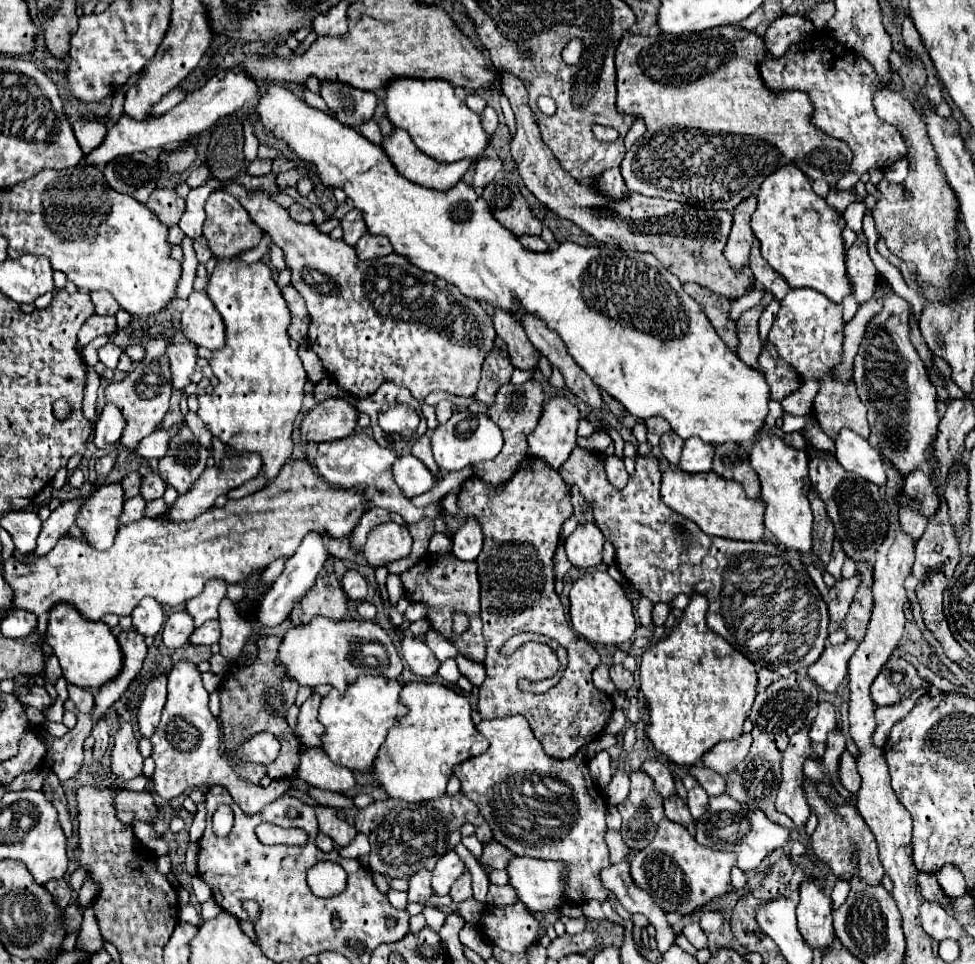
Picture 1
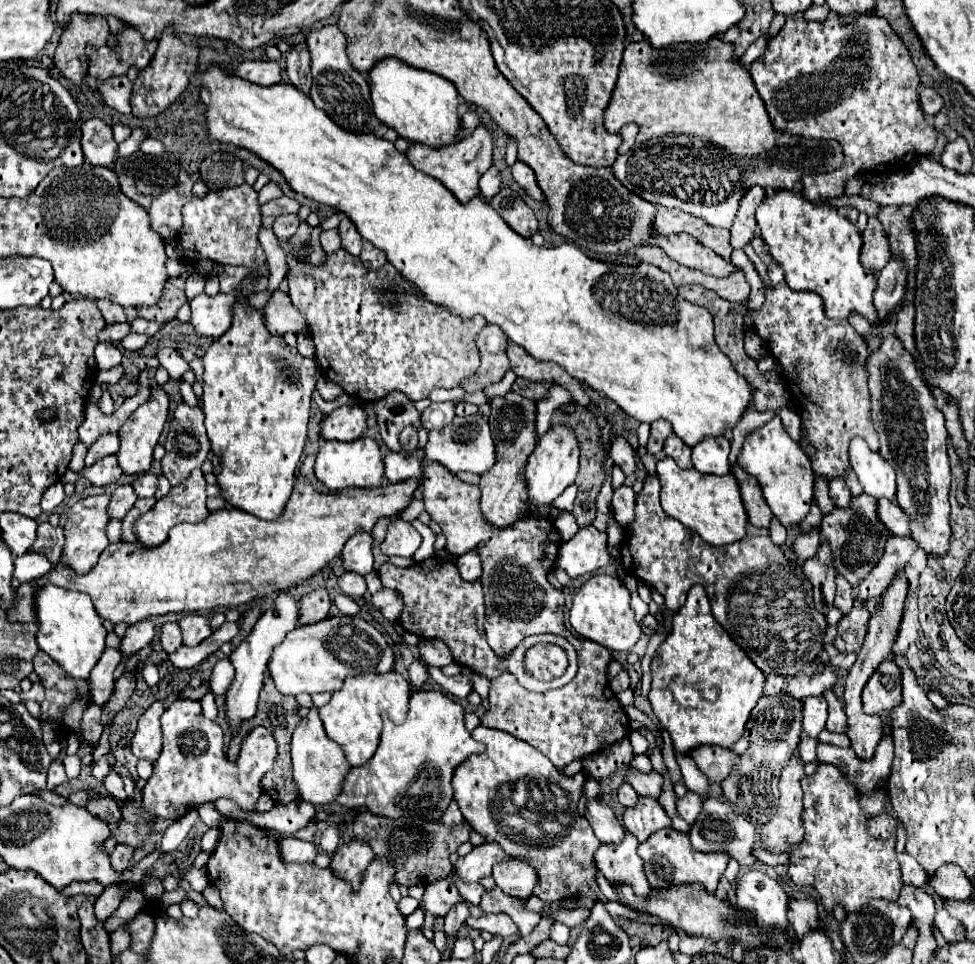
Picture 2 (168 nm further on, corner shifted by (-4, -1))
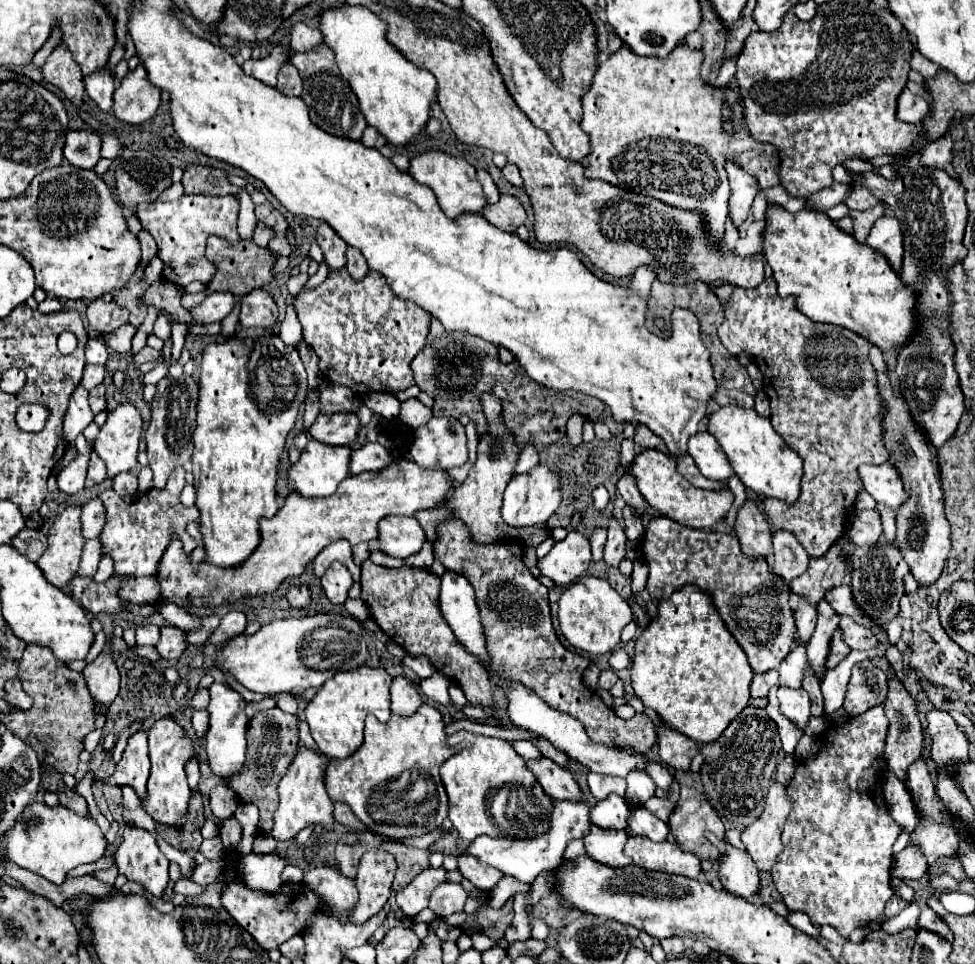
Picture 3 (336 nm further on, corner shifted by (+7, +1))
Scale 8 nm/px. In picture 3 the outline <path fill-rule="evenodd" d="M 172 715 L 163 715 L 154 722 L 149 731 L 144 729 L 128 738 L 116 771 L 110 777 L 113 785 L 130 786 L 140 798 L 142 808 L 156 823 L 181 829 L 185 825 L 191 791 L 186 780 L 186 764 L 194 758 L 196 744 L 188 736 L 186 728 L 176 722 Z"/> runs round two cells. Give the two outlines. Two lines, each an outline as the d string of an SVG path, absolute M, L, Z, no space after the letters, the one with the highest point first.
M164 714L147 731L151 770L147 781L147 794L140 799L140 804L156 823L179 830L185 825L185 815L192 796L186 780L186 764L194 758L196 744L188 736L186 728L176 721L172 715Z
M141 729L127 740L122 758L116 764L116 771L110 780L113 785L118 787L130 786L140 799L145 798L151 770L147 731Z

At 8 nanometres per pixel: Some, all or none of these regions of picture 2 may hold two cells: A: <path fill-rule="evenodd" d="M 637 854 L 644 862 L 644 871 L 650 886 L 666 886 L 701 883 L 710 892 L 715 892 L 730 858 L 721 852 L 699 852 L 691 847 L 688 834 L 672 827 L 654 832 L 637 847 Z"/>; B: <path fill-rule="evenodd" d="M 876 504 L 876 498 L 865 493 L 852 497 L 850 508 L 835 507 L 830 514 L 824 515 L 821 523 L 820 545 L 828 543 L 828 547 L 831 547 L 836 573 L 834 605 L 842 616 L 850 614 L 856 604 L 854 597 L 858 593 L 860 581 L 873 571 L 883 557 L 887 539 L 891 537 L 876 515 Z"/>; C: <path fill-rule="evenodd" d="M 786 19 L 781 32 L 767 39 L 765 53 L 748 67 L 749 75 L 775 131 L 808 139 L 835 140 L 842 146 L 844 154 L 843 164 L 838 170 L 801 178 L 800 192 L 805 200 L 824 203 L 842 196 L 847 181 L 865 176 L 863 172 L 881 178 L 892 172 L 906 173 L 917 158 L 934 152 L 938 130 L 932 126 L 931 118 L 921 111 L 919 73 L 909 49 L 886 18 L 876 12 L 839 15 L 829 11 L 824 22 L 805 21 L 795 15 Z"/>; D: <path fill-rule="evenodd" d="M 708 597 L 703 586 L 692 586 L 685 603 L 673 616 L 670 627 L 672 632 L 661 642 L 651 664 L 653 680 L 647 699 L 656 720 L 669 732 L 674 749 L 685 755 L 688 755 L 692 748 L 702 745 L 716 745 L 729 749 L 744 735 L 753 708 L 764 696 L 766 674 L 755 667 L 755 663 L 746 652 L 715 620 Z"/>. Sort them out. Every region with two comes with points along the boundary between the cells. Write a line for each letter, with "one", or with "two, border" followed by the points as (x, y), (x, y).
A: one
B: two, border (836, 575), (841, 576), (851, 586), (851, 591), (854, 594)
C: one
D: one

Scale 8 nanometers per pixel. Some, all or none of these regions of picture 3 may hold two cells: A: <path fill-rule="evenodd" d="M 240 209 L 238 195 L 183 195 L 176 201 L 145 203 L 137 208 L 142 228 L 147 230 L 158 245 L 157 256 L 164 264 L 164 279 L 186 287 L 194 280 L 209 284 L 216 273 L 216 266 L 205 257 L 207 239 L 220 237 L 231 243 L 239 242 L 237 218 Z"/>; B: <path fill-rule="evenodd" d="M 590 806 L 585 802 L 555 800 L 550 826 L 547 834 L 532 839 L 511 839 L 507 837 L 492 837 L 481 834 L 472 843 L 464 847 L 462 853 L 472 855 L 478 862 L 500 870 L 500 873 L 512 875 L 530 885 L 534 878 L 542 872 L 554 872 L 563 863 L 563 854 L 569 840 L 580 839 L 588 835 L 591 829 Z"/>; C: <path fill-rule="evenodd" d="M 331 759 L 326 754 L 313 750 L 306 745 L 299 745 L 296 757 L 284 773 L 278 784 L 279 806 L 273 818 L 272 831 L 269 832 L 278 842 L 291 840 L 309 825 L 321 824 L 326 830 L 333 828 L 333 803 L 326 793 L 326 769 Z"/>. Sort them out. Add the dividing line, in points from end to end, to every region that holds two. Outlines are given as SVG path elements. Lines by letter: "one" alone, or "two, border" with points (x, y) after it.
A: one
B: one
C: one

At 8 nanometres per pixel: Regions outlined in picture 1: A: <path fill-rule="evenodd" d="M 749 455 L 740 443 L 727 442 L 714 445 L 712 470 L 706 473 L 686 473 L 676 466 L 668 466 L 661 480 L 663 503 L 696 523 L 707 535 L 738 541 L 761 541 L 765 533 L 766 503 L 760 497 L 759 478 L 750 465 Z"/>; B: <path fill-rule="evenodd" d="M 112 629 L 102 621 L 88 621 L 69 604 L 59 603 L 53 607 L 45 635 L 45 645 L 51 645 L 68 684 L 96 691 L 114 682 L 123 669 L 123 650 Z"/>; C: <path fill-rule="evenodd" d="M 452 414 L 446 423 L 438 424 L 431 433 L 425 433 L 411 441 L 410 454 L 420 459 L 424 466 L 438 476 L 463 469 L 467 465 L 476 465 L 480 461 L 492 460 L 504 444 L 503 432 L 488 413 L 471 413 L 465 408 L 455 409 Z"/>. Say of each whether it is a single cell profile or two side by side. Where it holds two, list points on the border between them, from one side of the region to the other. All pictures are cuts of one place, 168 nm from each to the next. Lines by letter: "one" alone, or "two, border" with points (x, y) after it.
A: two, border (712, 469), (720, 476), (737, 482), (749, 497), (755, 498), (759, 496)
B: one
C: two, border (430, 433), (432, 456), (441, 474)

